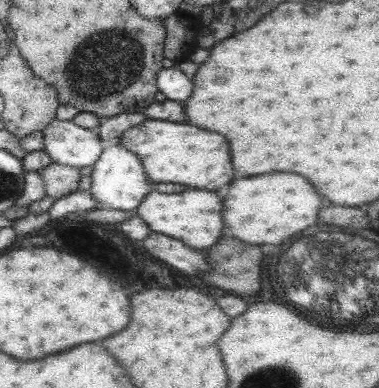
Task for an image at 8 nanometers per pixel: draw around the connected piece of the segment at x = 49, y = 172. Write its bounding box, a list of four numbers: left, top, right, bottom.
[38,163,81,199]

